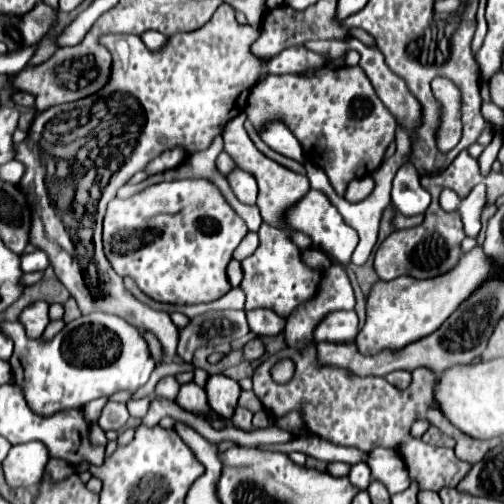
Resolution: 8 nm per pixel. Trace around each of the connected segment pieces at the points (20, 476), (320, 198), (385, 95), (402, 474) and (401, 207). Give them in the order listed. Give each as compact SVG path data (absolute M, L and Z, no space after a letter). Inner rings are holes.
M42 443L14 445L8 457L2 461L4 479L12 489L36 487L42 481L44 467L48 463L48 453Z
M314 189L308 191L306 199L298 201L298 205L290 207L286 211L286 215L288 215L286 217L286 225L290 229L298 229L298 231L306 233L318 249L322 249L324 253L332 255L338 263L342 263L342 265L350 263L350 255L356 249L356 245L358 245L358 233L342 221L338 209L328 201L328 197L322 191L314 191Z
M348 37L346 41L306 41L306 49L316 51L316 53L322 53L322 55L326 55L328 59L332 57L332 45L344 45L344 51L346 51L346 49L356 49L356 51L360 53L360 57L362 57L362 69L364 69L366 77L370 79L370 83L374 85L374 91L378 93L378 97L382 99L382 103L390 109L390 113L394 113L396 117L400 117L400 123L406 127L406 131L408 131L408 135L410 135L410 133L412 133L412 127L418 125L418 119L420 119L420 103L418 103L418 101L412 97L412 93L406 89L406 83L386 67L382 53L380 53L376 47L364 45L362 41L358 41L358 39L354 39L354 37Z
M378 447L368 453L366 463L372 469L372 477L382 481L390 495L396 495L410 487L406 465L402 457L398 457L398 451Z
M404 163L392 181L392 203L402 215L420 215L430 205L430 193L420 185L420 175L412 163Z

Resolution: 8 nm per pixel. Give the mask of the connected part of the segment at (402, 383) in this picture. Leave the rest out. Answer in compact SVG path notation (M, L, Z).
M392 371L390 375L384 377L388 383L392 383L398 389L404 389L406 385L410 385L410 373L408 371Z

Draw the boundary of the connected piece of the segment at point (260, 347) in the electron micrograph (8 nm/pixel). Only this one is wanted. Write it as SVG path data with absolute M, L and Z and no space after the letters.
M256 337L256 339L252 339L250 343L246 343L242 351L244 351L246 359L248 359L248 361L252 361L252 359L260 359L260 357L264 355L264 351L266 351L266 349L264 349L264 343Z

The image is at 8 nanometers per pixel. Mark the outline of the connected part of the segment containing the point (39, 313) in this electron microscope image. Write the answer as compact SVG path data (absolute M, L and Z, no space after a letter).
M36 301L36 305L26 307L18 321L22 321L22 325L26 325L26 333L30 333L30 337L42 337L46 325L48 325L48 305L44 301Z

